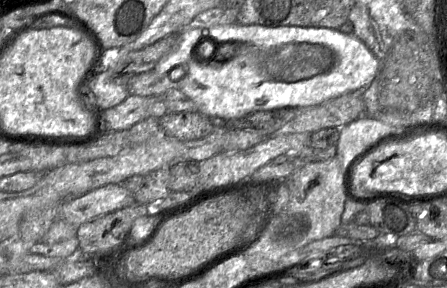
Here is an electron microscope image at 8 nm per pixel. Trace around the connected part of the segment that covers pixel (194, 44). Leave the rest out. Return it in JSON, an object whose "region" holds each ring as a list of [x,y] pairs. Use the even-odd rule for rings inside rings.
{"region":[[[239,23],[215,25],[209,28],[188,28],[177,35],[177,43],[154,66],[153,71],[167,75],[176,82],[176,88],[189,97],[197,111],[212,120],[230,120],[243,117],[246,112],[291,109],[316,106],[347,93],[364,90],[375,78],[379,62],[371,50],[354,34],[345,34],[338,29],[322,27],[281,26],[266,27],[261,25],[241,25]]]}

